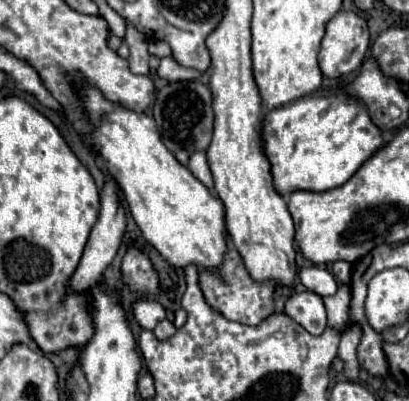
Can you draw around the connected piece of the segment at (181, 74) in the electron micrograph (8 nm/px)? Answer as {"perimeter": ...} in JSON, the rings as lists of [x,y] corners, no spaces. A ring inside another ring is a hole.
{"perimeter":[[[163,57],[161,59],[161,65],[159,65],[159,77],[167,79],[167,81],[189,81],[189,79],[199,79],[201,73],[197,69],[181,67],[171,57]]]}

